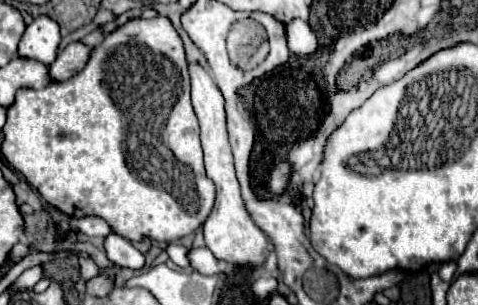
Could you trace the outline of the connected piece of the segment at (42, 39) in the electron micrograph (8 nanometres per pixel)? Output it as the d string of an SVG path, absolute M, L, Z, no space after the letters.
M37 16L27 28L19 42L19 54L25 58L51 64L57 56L57 46L61 42L59 26L47 16Z

